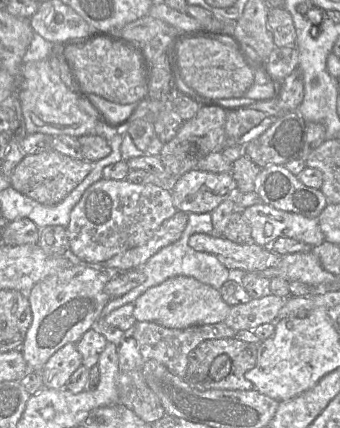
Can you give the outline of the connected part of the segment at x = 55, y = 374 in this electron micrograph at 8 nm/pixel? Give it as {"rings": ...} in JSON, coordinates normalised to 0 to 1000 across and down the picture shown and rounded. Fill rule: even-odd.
{"rings":[[[197,801],[165,820],[118,867],[129,907],[185,909],[206,879],[241,853],[221,801]]]}

